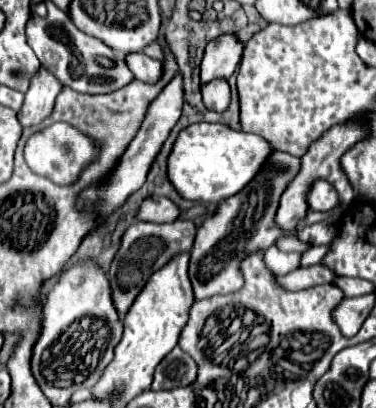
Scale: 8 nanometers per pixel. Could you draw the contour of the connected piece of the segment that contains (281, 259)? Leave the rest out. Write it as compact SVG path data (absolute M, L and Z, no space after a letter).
M271 246L269 250L265 250L265 264L273 274L285 276L301 266L301 254L299 252L281 252L277 246Z

